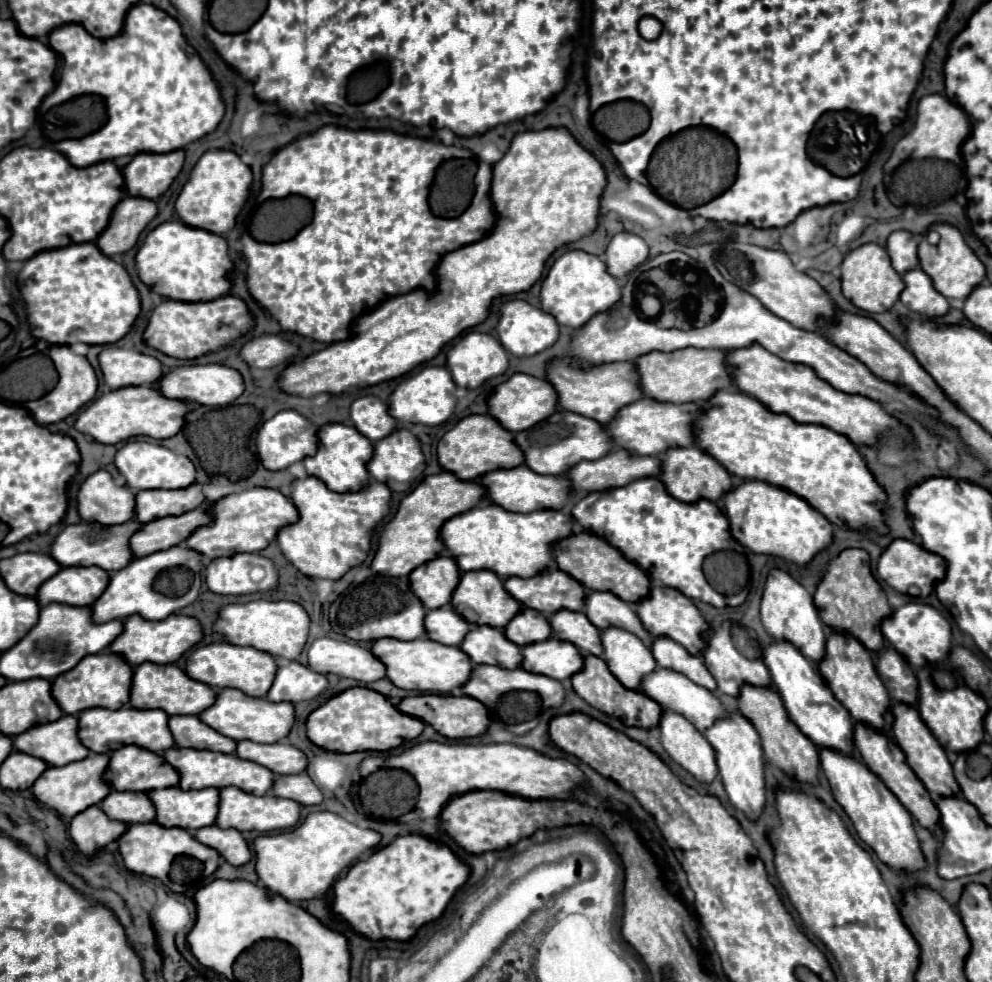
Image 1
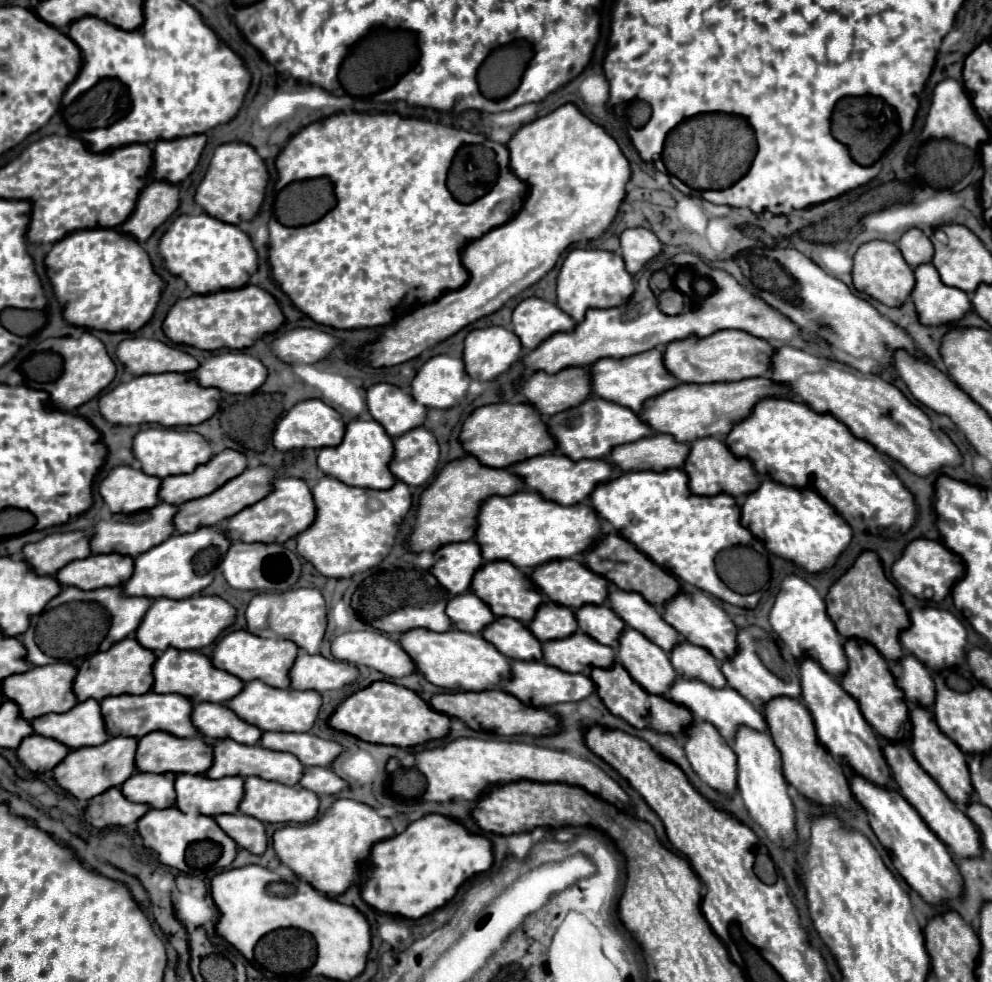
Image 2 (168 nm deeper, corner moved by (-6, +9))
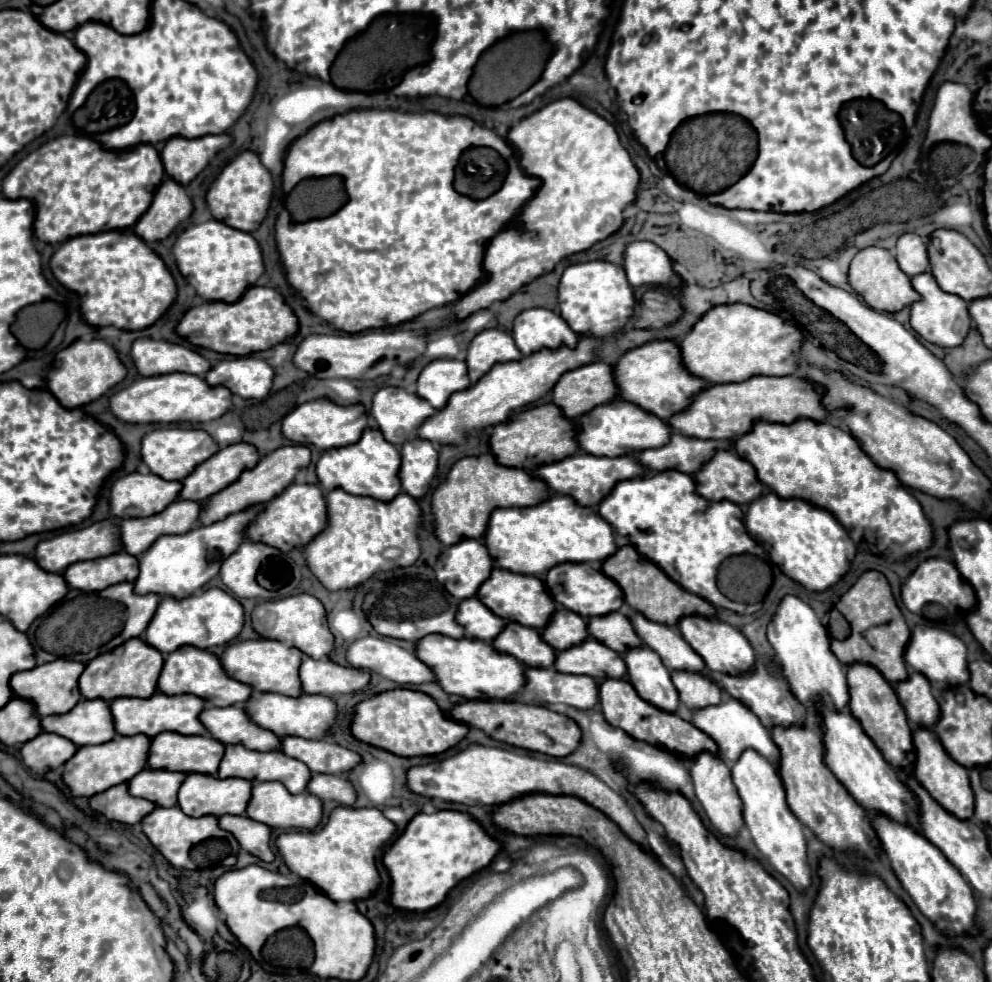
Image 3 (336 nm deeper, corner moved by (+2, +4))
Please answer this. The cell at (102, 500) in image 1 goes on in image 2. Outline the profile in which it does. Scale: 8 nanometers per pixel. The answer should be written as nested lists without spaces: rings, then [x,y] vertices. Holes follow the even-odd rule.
[[[131,466],[113,468],[99,484],[99,494],[111,512],[139,512],[153,508],[161,480]]]

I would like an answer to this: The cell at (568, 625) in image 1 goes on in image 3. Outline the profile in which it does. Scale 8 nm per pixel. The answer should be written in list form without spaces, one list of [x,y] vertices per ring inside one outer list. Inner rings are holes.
[[[621,611],[601,615],[601,617],[591,617],[589,635],[617,653],[627,653],[627,649],[635,649],[643,645],[631,619]]]

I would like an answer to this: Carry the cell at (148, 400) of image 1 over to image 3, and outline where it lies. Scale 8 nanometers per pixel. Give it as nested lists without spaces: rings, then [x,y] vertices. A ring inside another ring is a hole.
[[[169,373],[163,377],[139,377],[133,385],[111,397],[111,411],[127,423],[205,423],[219,419],[231,409],[231,391],[211,387],[203,377],[191,373]]]

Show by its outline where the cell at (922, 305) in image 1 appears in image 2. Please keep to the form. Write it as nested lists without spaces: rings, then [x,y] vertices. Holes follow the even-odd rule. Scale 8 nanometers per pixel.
[[[933,264],[915,268],[915,288],[911,292],[921,324],[947,324],[963,318],[971,310],[967,294],[959,288],[945,286]]]

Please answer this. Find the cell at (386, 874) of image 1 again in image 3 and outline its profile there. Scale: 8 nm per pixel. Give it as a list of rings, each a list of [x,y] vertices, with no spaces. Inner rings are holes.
[[[417,813],[383,857],[393,881],[391,905],[407,911],[427,911],[437,907],[459,881],[485,869],[499,849],[501,845],[469,813]]]

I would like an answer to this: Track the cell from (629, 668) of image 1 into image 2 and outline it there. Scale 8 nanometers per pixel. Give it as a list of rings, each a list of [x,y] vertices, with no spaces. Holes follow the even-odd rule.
[[[633,628],[621,632],[617,660],[627,668],[637,684],[647,688],[647,692],[665,694],[667,684],[677,676],[667,652]]]

